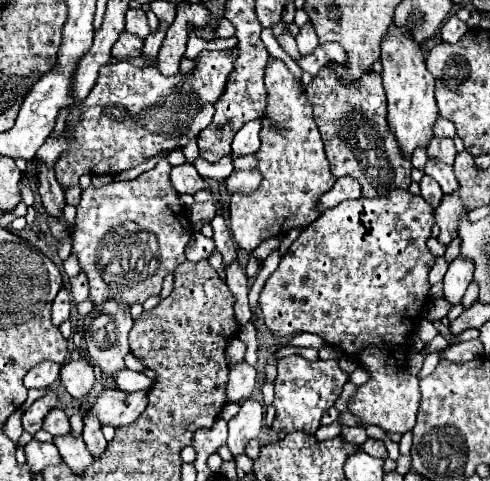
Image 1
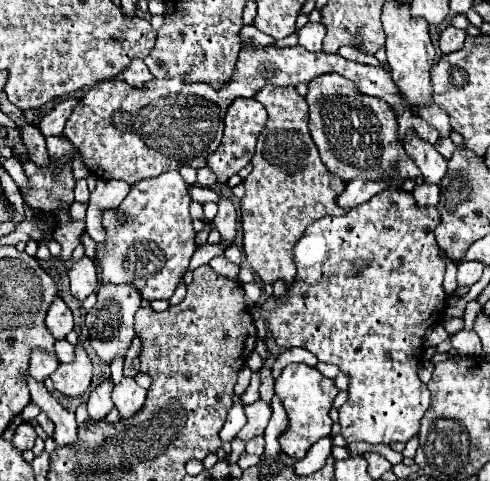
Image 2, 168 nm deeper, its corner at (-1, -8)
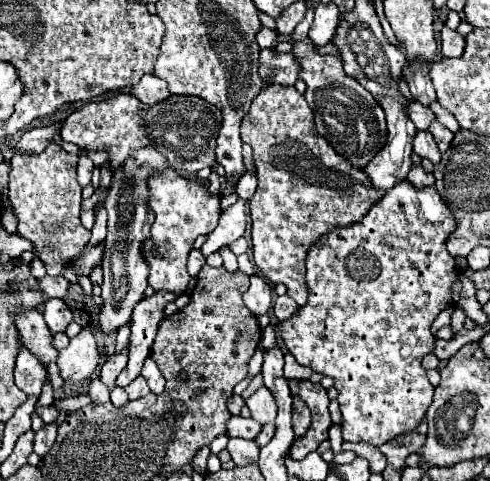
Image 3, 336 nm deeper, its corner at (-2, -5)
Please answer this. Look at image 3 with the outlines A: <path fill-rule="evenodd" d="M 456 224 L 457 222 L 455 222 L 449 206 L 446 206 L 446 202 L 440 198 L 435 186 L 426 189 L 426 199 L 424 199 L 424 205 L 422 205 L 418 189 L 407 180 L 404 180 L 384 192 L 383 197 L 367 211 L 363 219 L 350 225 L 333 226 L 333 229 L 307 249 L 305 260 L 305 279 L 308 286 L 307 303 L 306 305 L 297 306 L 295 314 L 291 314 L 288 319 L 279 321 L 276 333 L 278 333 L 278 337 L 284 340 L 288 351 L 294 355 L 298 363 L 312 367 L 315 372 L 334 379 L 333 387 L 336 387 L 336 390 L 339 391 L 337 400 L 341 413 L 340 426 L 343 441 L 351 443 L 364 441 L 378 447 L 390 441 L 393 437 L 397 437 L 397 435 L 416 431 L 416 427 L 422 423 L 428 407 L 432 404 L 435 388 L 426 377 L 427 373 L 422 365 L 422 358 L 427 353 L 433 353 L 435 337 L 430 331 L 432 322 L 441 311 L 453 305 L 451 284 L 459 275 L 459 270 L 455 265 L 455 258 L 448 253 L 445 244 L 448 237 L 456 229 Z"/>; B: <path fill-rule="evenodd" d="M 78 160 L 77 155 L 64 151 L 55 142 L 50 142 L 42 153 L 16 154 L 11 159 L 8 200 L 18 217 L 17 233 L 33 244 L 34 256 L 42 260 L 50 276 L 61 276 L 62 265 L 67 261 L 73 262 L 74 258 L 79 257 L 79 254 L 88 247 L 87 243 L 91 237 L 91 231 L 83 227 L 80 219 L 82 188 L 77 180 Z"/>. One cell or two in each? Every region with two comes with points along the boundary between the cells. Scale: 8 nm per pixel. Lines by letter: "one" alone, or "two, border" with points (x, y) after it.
A: one
B: one

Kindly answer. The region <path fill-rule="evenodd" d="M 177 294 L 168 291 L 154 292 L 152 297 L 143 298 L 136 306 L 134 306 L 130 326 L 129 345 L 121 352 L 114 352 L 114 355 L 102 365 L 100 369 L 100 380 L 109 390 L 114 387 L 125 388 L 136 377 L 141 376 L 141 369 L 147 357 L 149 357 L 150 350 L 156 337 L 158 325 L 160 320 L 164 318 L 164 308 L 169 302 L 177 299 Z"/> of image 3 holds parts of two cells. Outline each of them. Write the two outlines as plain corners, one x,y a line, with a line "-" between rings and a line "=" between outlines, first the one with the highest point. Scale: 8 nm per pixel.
168,291
154,292
152,297
145,297
134,306
129,322
128,362
116,378
117,387
125,388
136,377
141,376
141,369
149,357
158,325
165,316
165,305
176,300
177,296
=
124,348
121,352
114,352
114,355
102,365
100,369
100,380
109,390
116,387
116,378
120,372
126,367
128,362
128,348

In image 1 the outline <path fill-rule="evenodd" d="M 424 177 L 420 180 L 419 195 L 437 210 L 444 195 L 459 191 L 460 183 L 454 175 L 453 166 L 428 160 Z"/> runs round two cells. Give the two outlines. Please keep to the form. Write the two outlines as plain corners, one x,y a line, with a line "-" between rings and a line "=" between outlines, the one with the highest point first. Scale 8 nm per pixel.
428,160
425,165
425,174
436,180
440,185
440,189
442,189
442,193
450,195
450,193
459,191
460,183
454,175
453,166
437,163
436,160
=
424,173
424,177
420,180
419,188
419,195
432,206
433,211
437,210
445,194
442,193
442,189
440,189
440,185
436,180

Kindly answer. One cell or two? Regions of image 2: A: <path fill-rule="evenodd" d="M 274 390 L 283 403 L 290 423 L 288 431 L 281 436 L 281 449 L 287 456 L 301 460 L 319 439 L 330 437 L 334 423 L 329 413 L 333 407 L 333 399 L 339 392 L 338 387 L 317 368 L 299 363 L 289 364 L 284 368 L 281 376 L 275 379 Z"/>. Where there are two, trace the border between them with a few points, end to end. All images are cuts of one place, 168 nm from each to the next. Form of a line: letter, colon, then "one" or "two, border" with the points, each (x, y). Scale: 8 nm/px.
A: one

